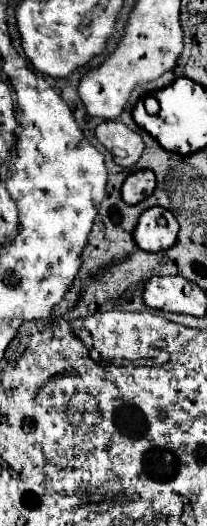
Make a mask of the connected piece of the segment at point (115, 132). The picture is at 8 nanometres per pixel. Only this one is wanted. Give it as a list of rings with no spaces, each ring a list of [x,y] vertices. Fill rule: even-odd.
[[[103,121],[95,129],[95,137],[107,151],[111,151],[115,163],[123,167],[135,165],[145,149],[141,135],[131,131],[121,121]]]

